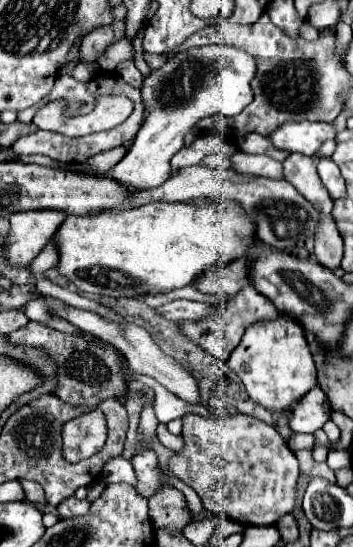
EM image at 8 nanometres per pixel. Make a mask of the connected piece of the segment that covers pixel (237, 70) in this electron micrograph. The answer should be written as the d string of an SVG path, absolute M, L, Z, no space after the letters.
M226 45L190 47L186 51L176 53L174 57L168 57L160 69L150 69L150 73L144 77L142 87L140 87L144 113L146 113L144 123L142 123L132 147L124 155L124 159L116 167L110 169L110 175L116 181L122 181L126 187L136 189L136 191L162 185L162 181L166 181L166 177L170 177L170 173L172 173L170 159L184 147L186 135L196 131L196 123L200 119L212 117L212 115L226 115L226 117L238 115L254 99L250 81L256 77L256 69L258 69L256 57L252 57L244 49L226 47Z

